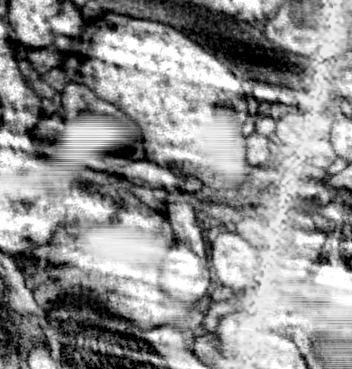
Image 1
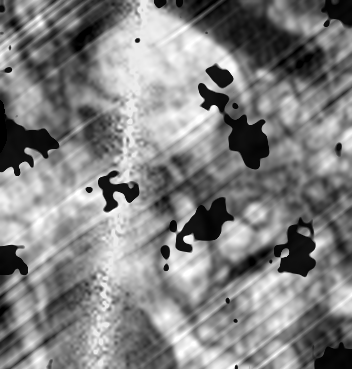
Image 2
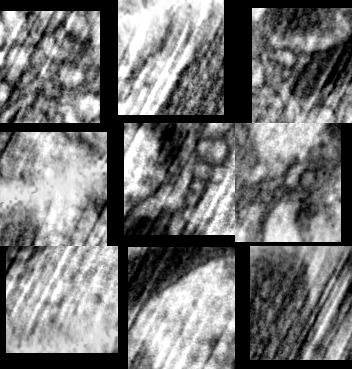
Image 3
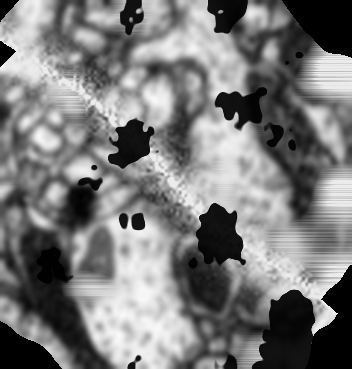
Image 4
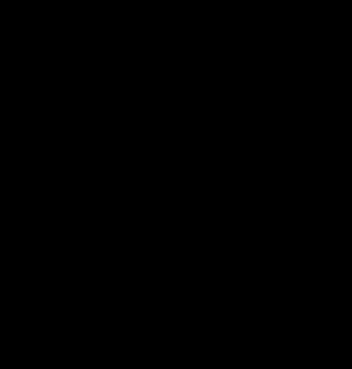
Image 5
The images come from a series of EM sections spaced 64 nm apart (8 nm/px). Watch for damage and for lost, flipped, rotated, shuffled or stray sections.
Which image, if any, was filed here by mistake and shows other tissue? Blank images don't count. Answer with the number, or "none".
none

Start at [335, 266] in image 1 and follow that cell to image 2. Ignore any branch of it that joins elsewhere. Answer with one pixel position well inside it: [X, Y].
[334, 293]

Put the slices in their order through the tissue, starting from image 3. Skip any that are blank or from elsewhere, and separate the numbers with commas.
3, 2, 1, 4

